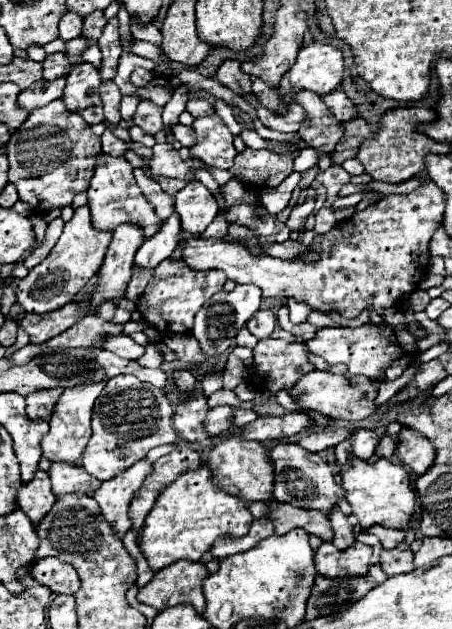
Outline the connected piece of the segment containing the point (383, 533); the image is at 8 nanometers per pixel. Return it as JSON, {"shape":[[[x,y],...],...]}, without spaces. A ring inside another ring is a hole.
{"shape":[[[371,526],[369,528],[369,532],[371,534],[375,534],[379,540],[381,540],[381,544],[383,544],[383,548],[395,548],[395,546],[399,546],[401,542],[403,542],[403,538],[405,538],[405,530],[397,530],[397,528],[383,528],[383,526]]]}

